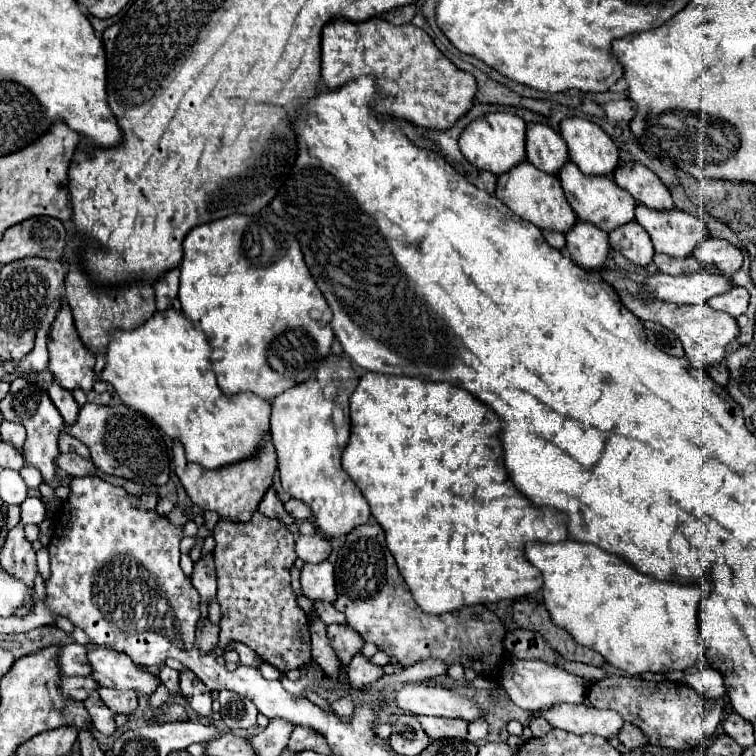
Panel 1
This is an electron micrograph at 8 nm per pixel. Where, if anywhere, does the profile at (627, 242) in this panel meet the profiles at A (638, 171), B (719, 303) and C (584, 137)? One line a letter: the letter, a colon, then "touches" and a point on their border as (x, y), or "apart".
A: apart
B: apart
C: apart

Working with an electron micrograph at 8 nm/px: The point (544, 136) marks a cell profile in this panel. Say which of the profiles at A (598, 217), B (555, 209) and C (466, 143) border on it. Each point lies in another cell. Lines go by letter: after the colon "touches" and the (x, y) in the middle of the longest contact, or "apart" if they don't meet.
A: touches (562, 166)
B: touches (540, 169)
C: touches (525, 142)

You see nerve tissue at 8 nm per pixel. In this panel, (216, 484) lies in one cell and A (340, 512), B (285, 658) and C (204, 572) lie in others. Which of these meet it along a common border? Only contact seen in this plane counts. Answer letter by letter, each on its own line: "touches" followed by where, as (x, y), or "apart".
A: touches (275, 453)
B: touches (239, 521)
C: apart

